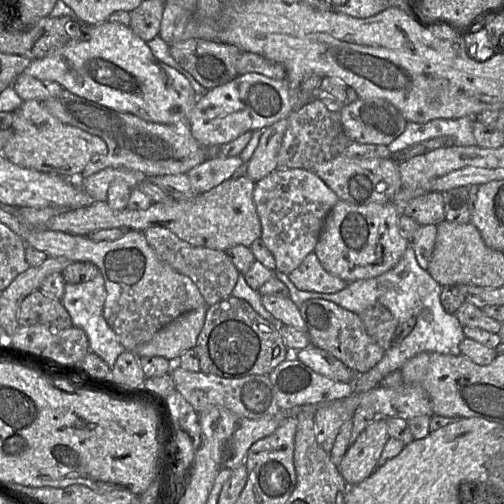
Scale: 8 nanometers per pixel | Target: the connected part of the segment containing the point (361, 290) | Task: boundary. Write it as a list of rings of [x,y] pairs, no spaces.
[[[410,244],[397,265],[385,274],[373,279],[355,281],[348,284],[345,289],[333,294],[301,291],[283,273],[281,273],[279,280],[287,286],[289,298],[298,307],[311,299],[323,299],[347,311],[359,314],[368,307],[381,304],[390,311],[398,325],[407,322],[412,316],[417,316],[415,327],[406,338],[400,343],[393,343],[385,351],[381,361],[372,369],[356,376],[352,384],[353,393],[367,392],[376,388],[383,378],[393,371],[400,370],[408,360],[417,354],[436,352],[447,355],[460,355],[459,345],[464,339],[462,326],[455,315],[444,310],[440,302],[441,286],[426,270],[418,265]]]

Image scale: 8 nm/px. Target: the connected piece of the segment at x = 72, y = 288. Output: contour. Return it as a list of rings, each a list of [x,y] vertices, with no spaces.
[[[99,272],[95,278],[88,282],[80,284],[66,283],[61,303],[68,311],[73,326],[85,332],[90,351],[98,355],[112,369],[118,356],[125,351],[125,348],[104,318],[103,308],[106,296],[104,278]]]

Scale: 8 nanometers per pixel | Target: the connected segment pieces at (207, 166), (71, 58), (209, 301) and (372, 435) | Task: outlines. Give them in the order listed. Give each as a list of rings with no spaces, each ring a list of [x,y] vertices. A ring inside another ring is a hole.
[[[262,130],[253,131],[249,143],[238,156],[207,158],[190,169],[186,175],[192,187],[199,193],[203,193],[231,179],[244,163],[250,161],[261,135]]]
[[[109,20],[87,25],[83,38],[31,60],[24,73],[55,81],[75,95],[156,123],[190,126],[190,115],[198,99],[191,83],[178,70],[155,57],[147,42],[129,26]]]
[[[160,226],[150,227],[143,233],[149,246],[162,261],[194,282],[207,306],[212,306],[232,296],[240,273],[226,252],[193,246],[181,240],[170,230]]]
[[[377,417],[349,446],[338,467],[348,486],[362,482],[376,470],[389,438],[387,419]]]

